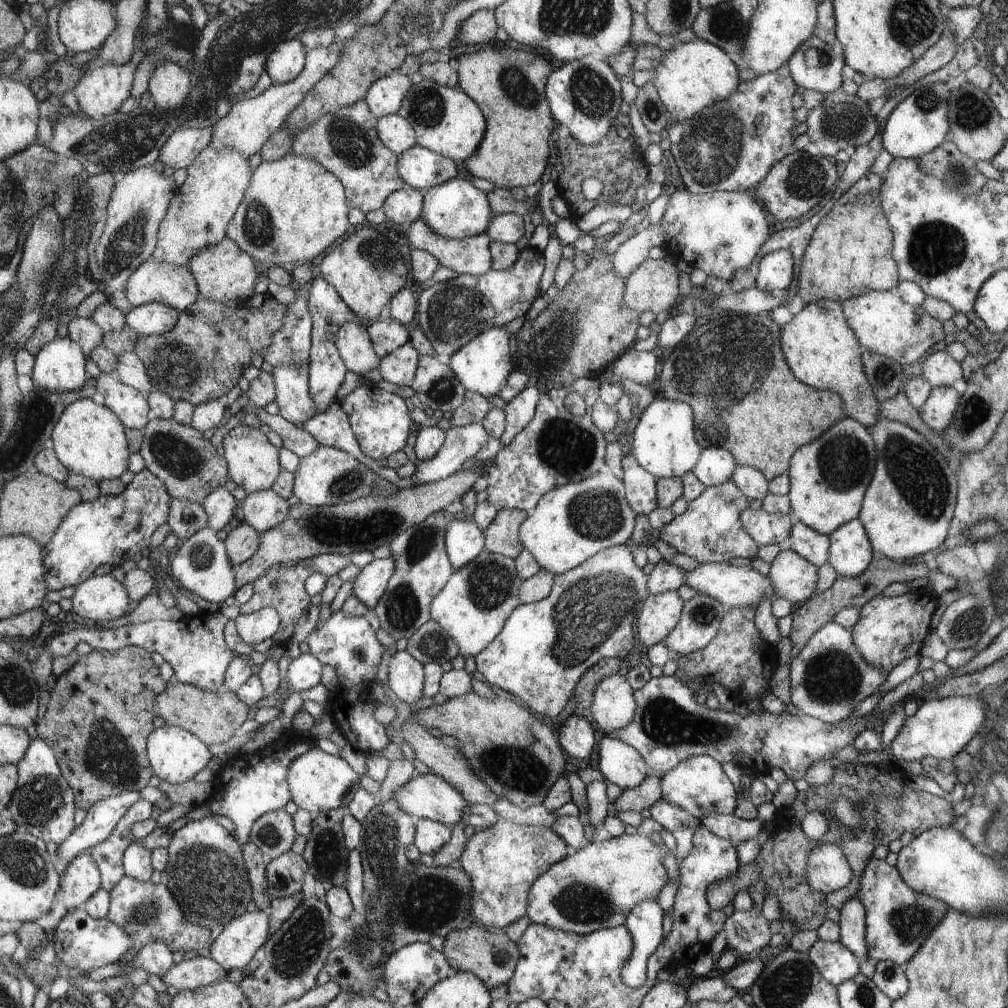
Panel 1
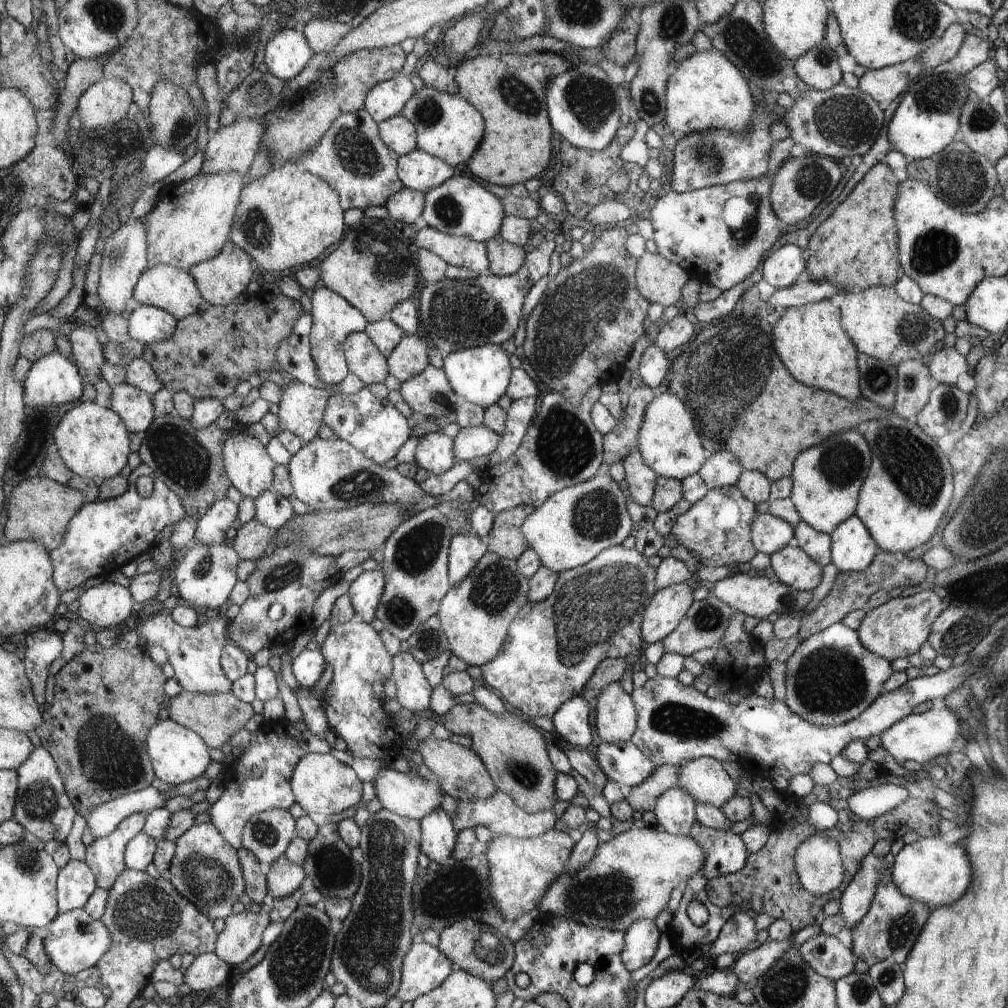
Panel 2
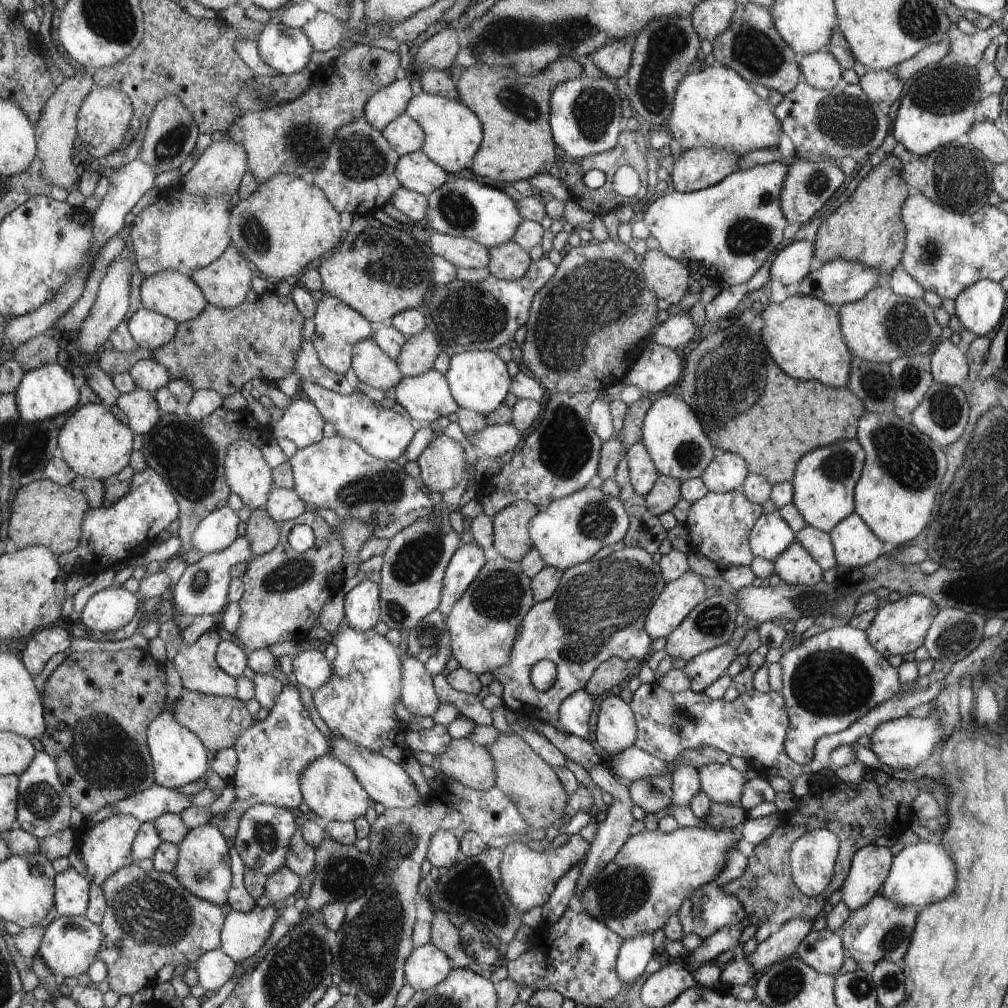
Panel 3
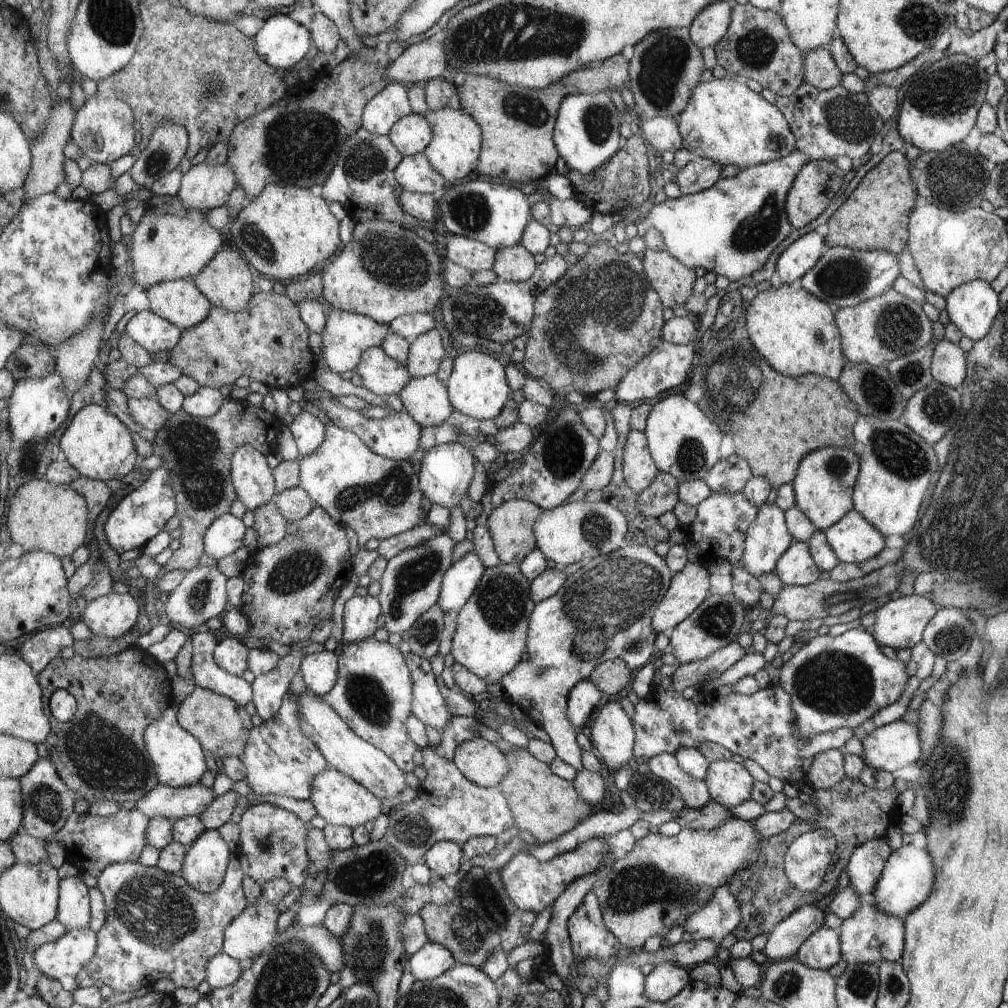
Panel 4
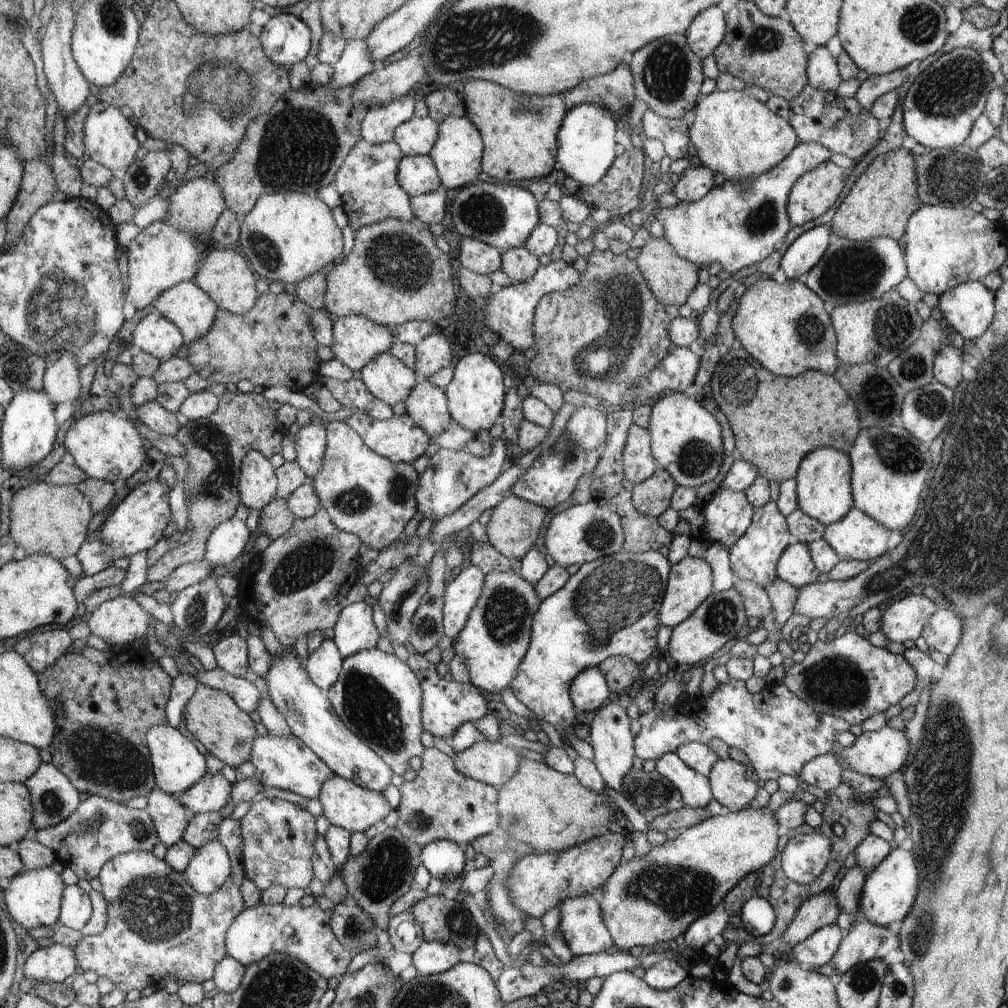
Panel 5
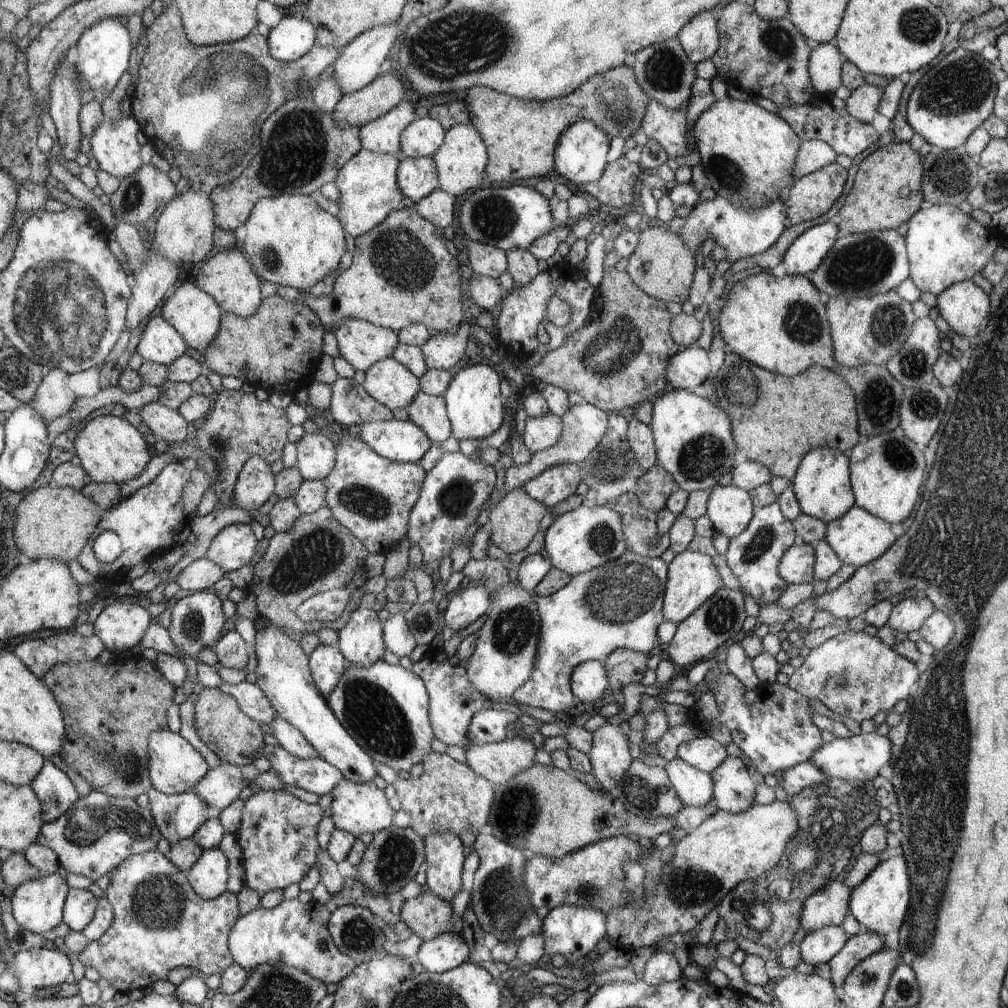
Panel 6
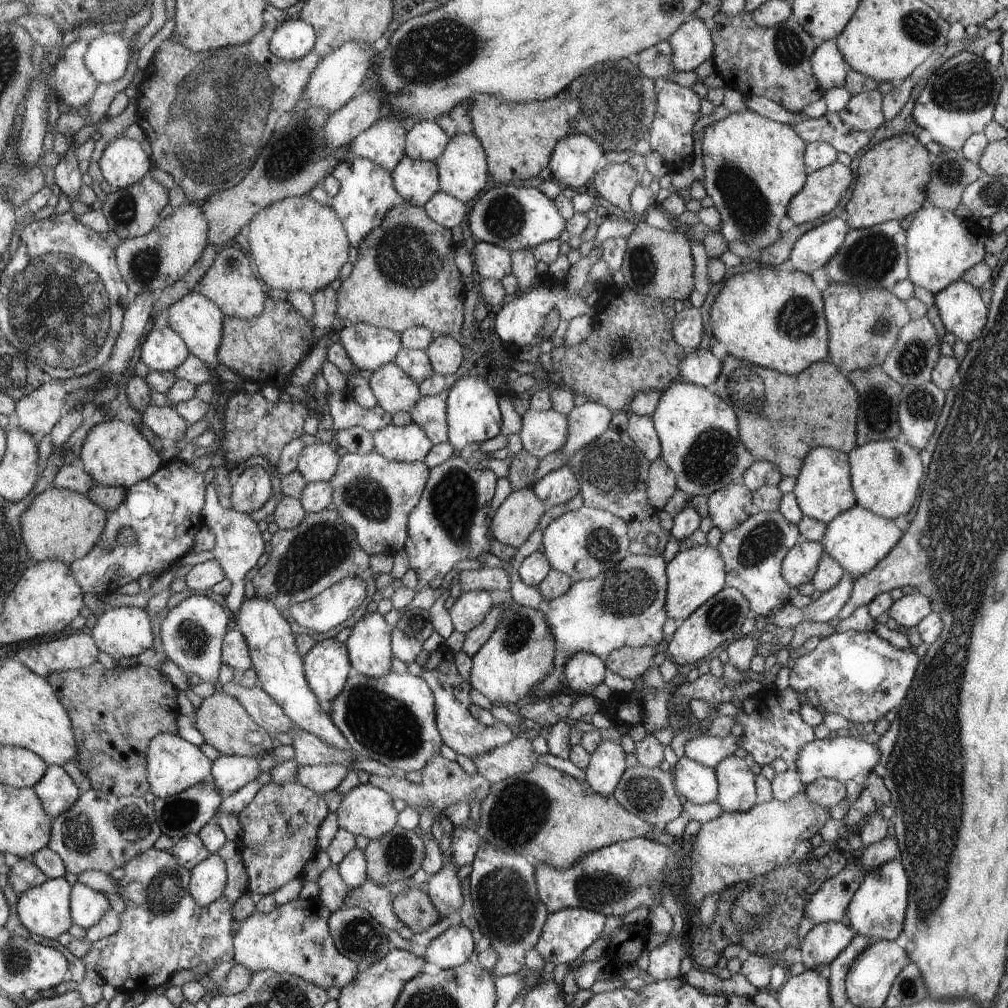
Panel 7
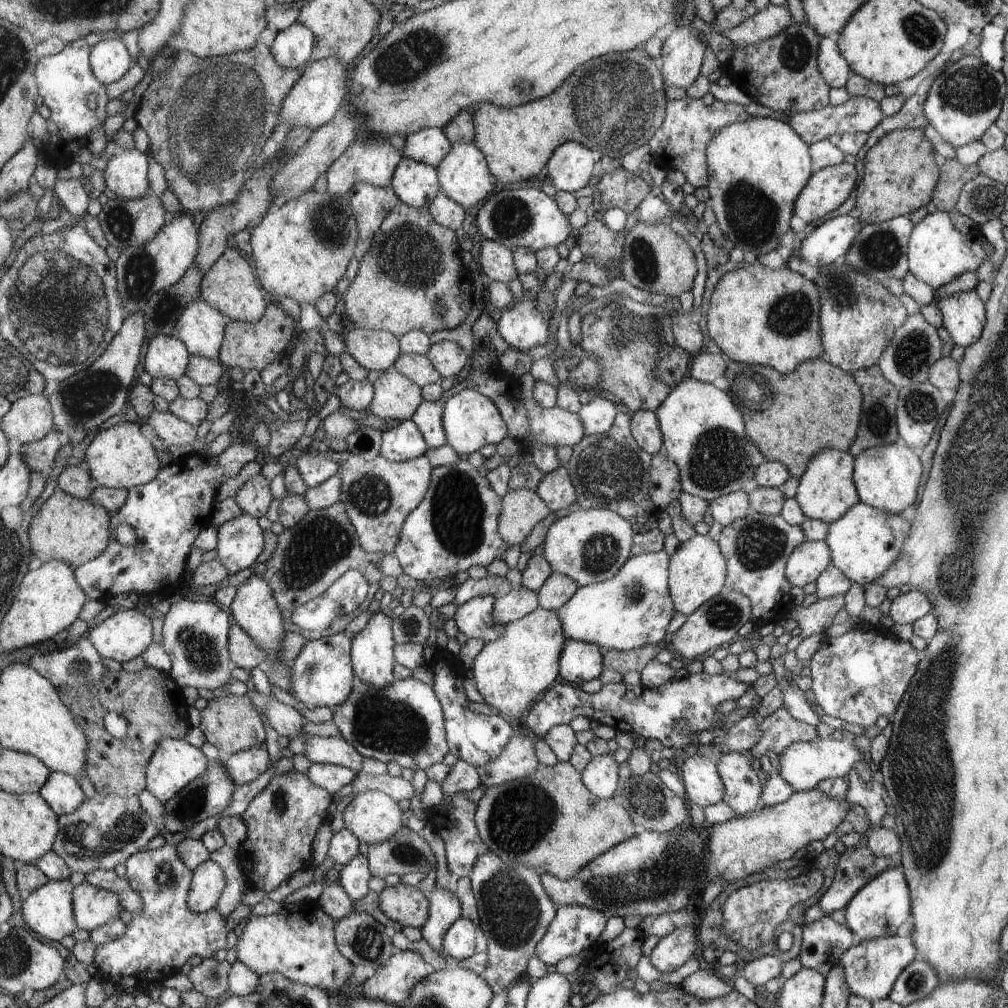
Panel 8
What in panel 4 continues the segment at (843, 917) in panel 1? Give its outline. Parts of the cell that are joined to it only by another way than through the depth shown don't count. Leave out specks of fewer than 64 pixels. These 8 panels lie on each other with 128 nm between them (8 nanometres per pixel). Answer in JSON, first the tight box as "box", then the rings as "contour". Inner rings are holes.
{"box":[845,837,892,898],"contour":[[[881,837],[864,842],[850,855],[845,871],[849,884],[852,884],[863,898],[870,898],[872,890],[876,888],[880,872],[892,852],[888,841]]]}

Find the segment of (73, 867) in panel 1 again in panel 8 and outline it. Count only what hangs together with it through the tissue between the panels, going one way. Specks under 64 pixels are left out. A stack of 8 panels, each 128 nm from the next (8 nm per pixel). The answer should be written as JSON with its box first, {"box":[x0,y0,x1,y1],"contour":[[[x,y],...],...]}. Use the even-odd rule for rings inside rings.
{"box":[74,881,123,931],"contour":[[[84,881],[74,891],[76,920],[84,930],[96,931],[111,920],[120,919],[123,901],[116,892],[98,888]]]}

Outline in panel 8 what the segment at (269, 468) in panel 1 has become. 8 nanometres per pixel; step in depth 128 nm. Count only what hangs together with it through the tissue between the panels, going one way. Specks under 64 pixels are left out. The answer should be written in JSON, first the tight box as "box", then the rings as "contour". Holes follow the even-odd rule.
{"box":[233,472,272,519],"contour":[[[260,472],[245,482],[233,499],[244,513],[258,519],[266,514],[266,510],[272,502],[271,486],[270,482]]]}

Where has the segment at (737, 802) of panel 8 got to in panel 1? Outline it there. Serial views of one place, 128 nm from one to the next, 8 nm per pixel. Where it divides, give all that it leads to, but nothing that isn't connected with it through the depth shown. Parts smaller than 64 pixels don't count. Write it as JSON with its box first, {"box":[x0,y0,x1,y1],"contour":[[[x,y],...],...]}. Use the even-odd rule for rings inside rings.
{"box":[662,755,736,820],"contour":[[[710,755],[693,756],[678,764],[672,771],[665,772],[662,778],[663,795],[662,800],[680,806],[694,818],[702,820],[704,816],[718,812],[722,814],[732,814],[736,806],[736,790],[732,786],[733,781],[725,772],[725,768],[720,761],[714,760]]]}

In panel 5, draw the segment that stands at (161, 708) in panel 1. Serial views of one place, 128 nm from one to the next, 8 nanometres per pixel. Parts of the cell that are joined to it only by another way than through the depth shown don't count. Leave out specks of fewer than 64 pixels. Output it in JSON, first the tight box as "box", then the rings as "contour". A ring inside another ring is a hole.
{"box":[184,682,257,769],"contour":[[[198,682],[198,688],[186,703],[184,714],[186,728],[196,738],[196,742],[202,743],[204,750],[224,764],[236,769],[253,758],[253,743],[257,740],[255,722],[250,720],[246,711],[242,712],[229,693]]]}

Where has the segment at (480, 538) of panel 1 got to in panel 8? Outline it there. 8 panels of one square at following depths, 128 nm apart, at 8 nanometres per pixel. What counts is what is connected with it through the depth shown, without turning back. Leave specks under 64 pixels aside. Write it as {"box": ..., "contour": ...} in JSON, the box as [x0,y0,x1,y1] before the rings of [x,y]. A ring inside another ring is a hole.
{"box":[453,596,506,644],"contour":[[[476,596],[468,603],[457,606],[453,616],[460,633],[469,639],[482,640],[484,644],[493,643],[506,632],[506,624],[494,622],[495,596]]]}

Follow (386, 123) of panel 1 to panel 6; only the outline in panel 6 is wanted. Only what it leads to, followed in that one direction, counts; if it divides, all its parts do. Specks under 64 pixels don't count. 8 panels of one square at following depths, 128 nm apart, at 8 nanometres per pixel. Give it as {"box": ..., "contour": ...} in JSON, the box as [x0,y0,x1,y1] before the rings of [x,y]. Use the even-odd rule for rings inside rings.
{"box":[401,117,446,157],"contour":[[[428,117],[414,120],[401,135],[401,153],[406,157],[430,157],[438,152],[446,134],[438,120]]]}

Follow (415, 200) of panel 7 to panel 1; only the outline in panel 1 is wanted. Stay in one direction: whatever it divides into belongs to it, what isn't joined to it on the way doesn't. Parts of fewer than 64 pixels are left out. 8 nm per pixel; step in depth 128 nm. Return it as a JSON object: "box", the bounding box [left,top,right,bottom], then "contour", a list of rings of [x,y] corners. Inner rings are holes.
{"box":[397,144,458,193],"contour":[[[416,144],[399,156],[397,168],[408,186],[423,193],[458,174],[455,160]]]}

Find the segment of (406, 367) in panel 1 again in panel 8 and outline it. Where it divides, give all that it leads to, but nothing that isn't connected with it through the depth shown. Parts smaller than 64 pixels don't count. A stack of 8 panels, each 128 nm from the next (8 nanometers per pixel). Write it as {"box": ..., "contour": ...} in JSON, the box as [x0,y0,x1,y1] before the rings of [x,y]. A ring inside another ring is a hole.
{"box":[426,340,468,377],"contour":[[[442,340],[432,344],[426,354],[443,377],[455,376],[468,364],[468,354],[458,343]]]}

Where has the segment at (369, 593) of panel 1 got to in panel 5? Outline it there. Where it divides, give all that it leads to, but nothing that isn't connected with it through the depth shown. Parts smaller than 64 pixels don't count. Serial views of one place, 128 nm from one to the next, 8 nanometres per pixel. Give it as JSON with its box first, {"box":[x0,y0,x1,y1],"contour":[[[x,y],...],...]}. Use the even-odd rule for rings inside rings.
{"box":[334,601,378,658],"contour":[[[366,601],[346,605],[334,629],[334,644],[342,658],[377,648],[378,630],[372,622],[372,606]]]}

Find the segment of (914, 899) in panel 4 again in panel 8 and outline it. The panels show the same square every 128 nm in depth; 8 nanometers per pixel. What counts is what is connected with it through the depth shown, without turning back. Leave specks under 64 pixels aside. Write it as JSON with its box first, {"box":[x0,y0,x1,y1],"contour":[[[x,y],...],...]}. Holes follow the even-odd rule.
{"box":[846,866,913,941],"contour":[[[899,866],[889,868],[876,879],[870,880],[865,887],[857,892],[856,898],[848,904],[846,909],[846,924],[861,941],[890,937],[901,933],[907,927],[913,916],[912,893],[905,873]]]}

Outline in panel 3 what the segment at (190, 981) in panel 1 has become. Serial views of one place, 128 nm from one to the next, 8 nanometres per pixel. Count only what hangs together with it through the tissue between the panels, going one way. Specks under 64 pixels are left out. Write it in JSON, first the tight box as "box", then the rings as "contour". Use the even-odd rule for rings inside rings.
{"box":[196,949,235,994],"contour":[[[220,949],[206,952],[196,964],[200,986],[208,994],[216,993],[233,978],[235,966],[234,960]]]}

